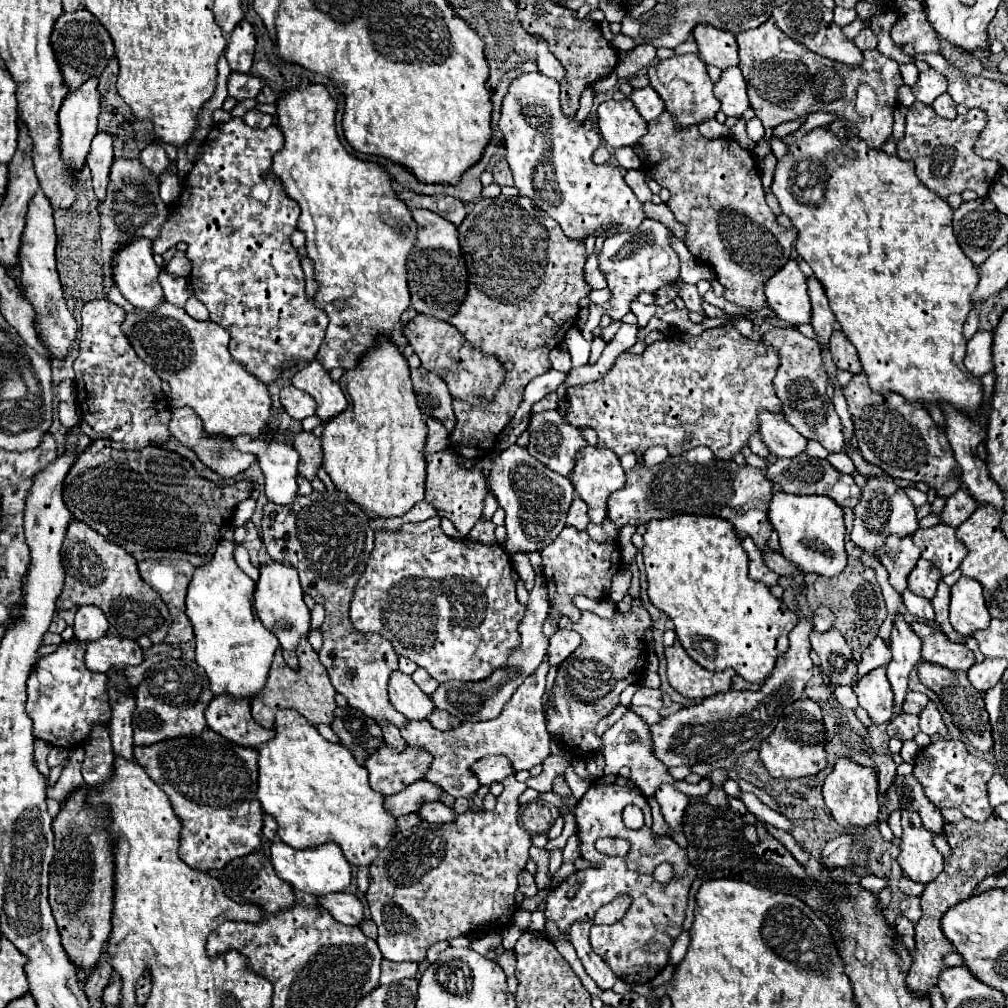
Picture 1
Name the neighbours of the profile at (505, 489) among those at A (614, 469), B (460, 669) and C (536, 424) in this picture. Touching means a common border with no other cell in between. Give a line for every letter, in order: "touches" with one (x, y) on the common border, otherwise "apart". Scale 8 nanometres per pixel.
A: touches (572, 485)
B: touches (506, 549)
C: touches (544, 464)

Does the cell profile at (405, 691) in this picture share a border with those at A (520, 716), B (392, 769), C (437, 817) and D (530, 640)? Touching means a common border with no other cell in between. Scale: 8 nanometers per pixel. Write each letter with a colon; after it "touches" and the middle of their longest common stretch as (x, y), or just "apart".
A: touches (418, 720)
B: apart
C: apart
D: touches (433, 701)

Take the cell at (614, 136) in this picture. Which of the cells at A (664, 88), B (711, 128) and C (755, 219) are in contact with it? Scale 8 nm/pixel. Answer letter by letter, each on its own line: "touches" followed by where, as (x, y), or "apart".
A: apart
B: apart
C: touches (644, 134)

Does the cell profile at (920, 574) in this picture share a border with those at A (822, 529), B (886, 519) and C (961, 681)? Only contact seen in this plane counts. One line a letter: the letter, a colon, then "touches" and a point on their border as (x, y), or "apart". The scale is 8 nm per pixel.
A: apart
B: apart
C: apart

